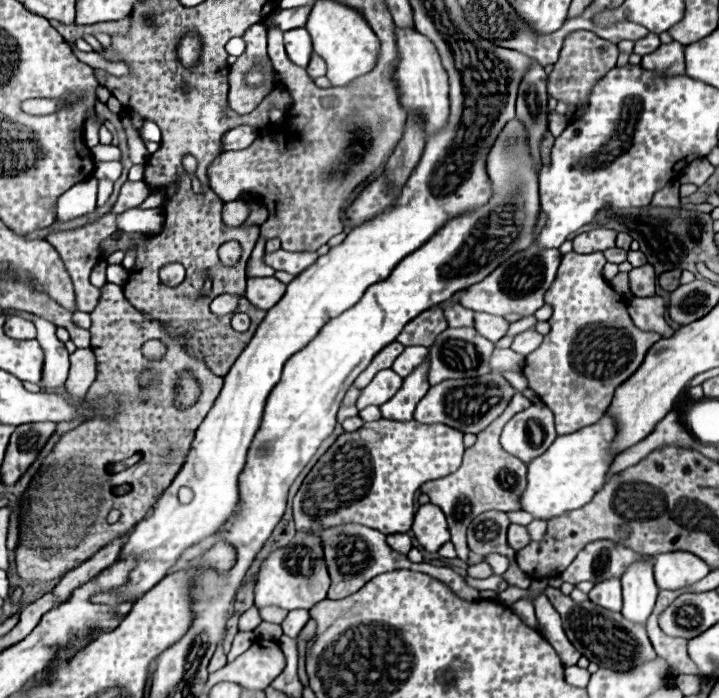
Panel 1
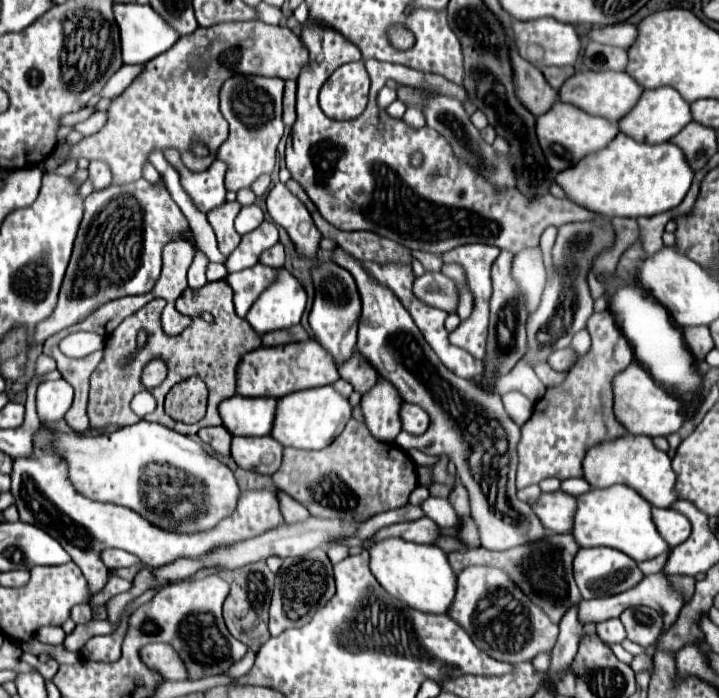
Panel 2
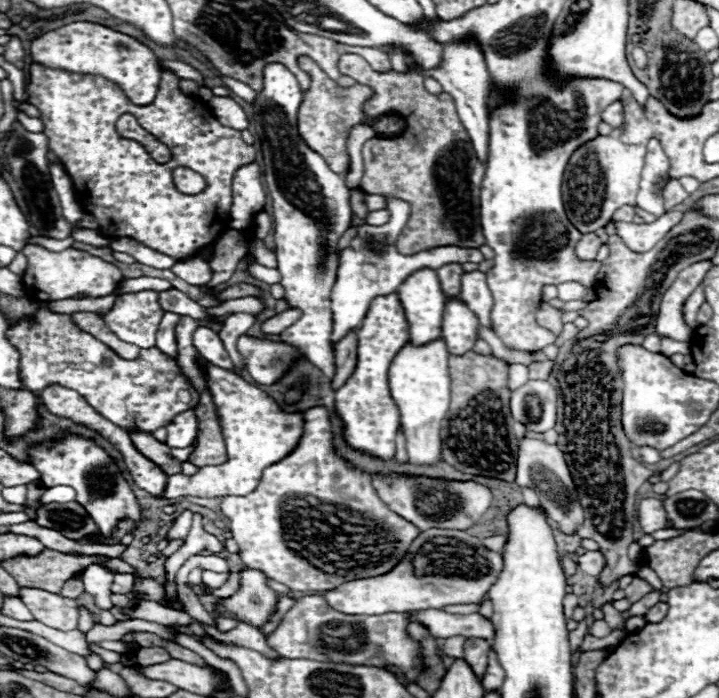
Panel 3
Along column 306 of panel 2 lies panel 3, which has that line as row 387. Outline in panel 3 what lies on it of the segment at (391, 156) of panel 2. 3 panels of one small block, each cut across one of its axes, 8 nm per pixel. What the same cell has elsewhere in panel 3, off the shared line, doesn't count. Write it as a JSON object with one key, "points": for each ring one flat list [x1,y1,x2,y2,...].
{"points":[[46,306,34,314,34,320,22,318,8,326,6,340,20,354,20,382,32,392,48,386,64,386,80,392,88,404,104,418,128,432,154,432,172,422,180,412,198,406,198,392,180,372,178,362,158,348,140,350,136,360,124,360,104,346,92,334,80,330,70,314,56,314]]}

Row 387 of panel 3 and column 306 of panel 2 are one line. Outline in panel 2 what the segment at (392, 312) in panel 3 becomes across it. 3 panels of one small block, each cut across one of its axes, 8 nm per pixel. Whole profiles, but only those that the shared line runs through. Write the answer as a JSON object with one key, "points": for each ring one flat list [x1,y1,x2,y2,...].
{"points":[[298,342,274,348,258,348,242,356,236,368,236,392,242,396,286,396,296,390,306,390,314,386,326,386,340,378,334,358,316,342]]}

